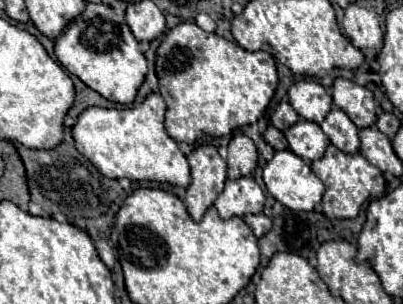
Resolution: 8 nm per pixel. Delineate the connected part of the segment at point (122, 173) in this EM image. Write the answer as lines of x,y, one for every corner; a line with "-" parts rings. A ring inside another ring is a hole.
152,93
140,103
138,107
126,107
126,109
102,109
102,107
90,107
78,115
76,125
72,127
72,137
76,141
76,149
94,163
94,167
108,179
130,179
130,181
154,181
154,183
168,183
168,185
190,185
190,167
182,151
178,149
178,143
166,133
164,129
164,113
166,103
160,93

